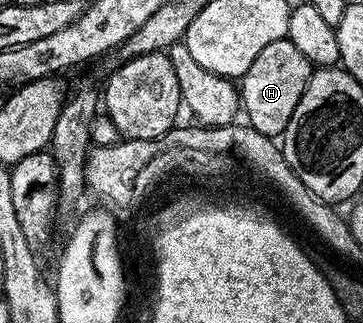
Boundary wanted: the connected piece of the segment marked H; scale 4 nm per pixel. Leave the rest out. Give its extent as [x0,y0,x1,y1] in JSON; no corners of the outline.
[238,39,314,140]

